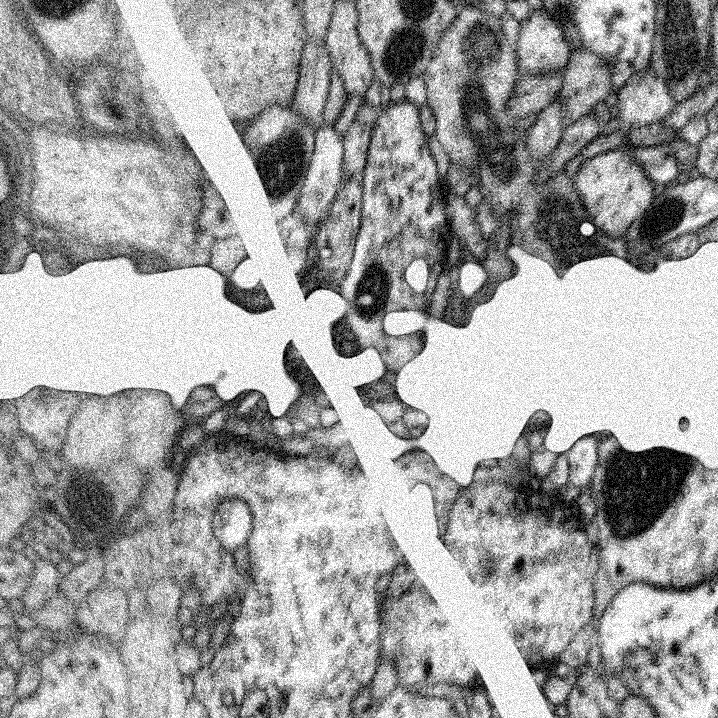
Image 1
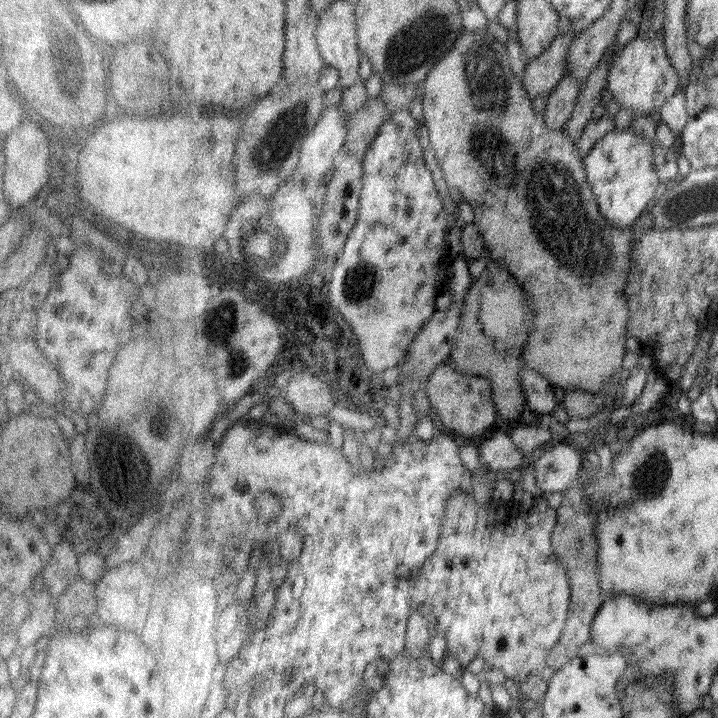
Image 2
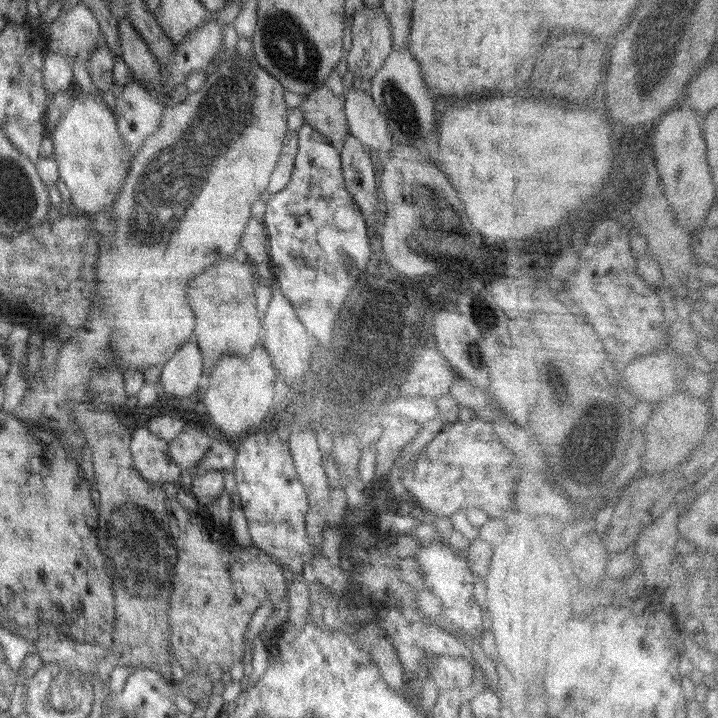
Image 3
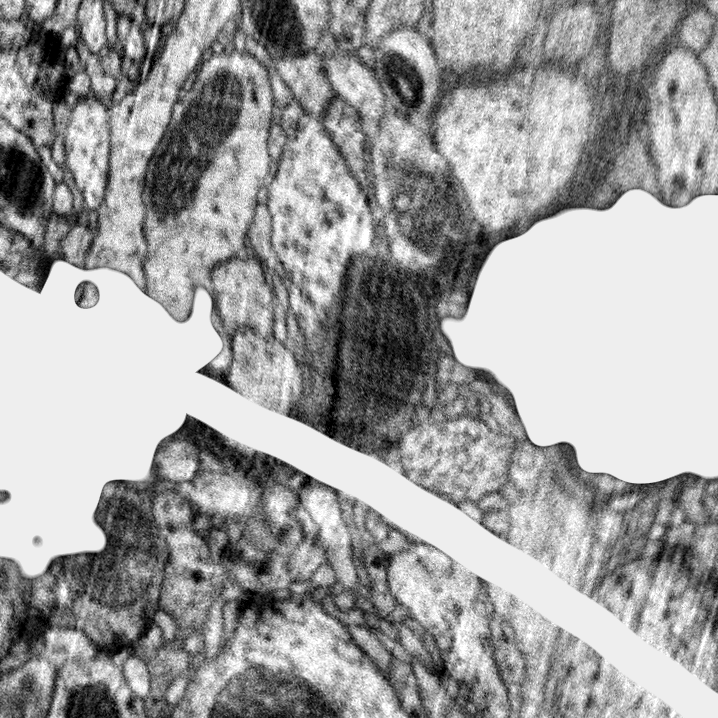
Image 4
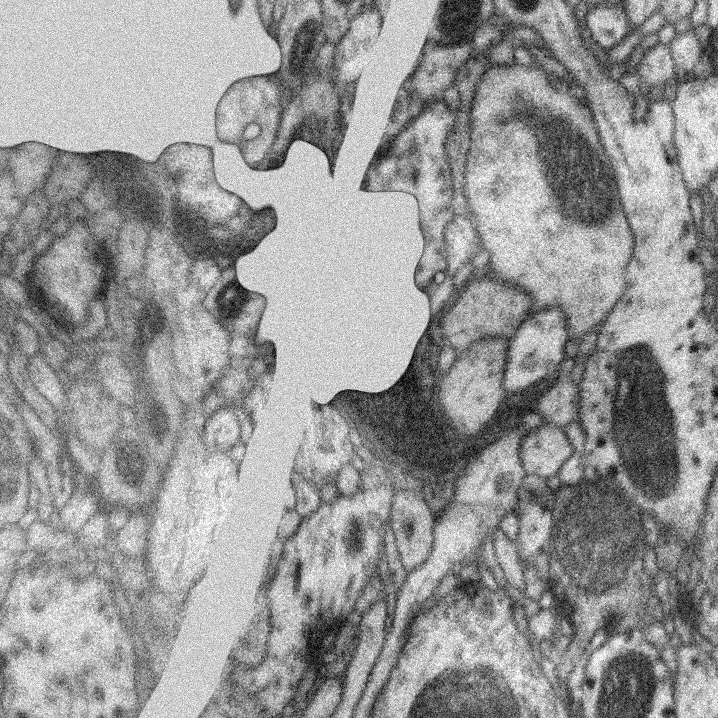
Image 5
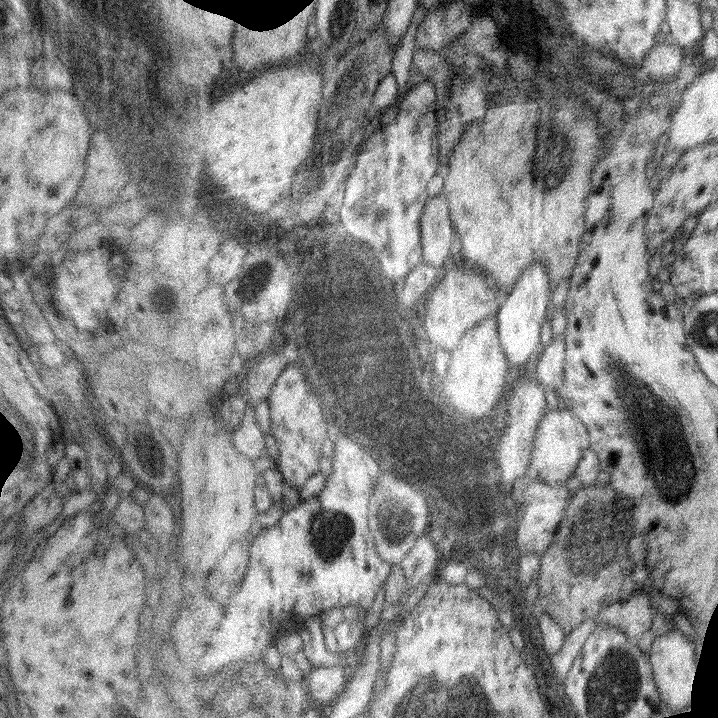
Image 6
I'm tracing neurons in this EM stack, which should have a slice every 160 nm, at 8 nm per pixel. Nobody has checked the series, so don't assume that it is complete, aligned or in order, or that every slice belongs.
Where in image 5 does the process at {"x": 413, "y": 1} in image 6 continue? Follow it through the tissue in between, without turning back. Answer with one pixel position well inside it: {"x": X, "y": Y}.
{"x": 357, "y": 54}

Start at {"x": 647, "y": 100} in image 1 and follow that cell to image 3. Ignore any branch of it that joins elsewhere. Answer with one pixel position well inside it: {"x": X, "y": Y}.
{"x": 74, "y": 34}

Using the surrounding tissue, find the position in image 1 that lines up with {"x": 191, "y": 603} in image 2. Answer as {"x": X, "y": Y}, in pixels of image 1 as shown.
{"x": 165, "y": 612}

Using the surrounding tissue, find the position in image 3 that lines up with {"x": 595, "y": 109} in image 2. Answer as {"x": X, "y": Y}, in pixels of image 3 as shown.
{"x": 131, "y": 102}

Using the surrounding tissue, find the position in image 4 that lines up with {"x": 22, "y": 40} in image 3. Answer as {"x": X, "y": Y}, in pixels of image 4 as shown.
{"x": 41, "y": 71}

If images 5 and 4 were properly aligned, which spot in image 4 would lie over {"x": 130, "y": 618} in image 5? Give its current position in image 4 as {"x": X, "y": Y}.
{"x": 592, "y": 588}

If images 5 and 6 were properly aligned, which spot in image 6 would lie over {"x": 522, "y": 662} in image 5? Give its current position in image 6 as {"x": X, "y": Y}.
{"x": 498, "y": 671}

